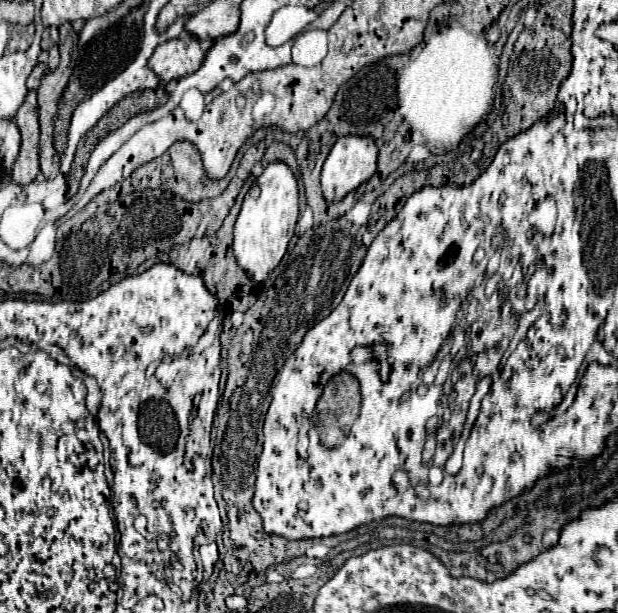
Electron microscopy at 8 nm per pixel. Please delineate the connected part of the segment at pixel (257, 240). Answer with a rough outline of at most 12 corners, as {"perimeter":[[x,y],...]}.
{"perimeter":[[269,163],[233,233],[239,267],[261,283],[299,215],[293,171]]}

